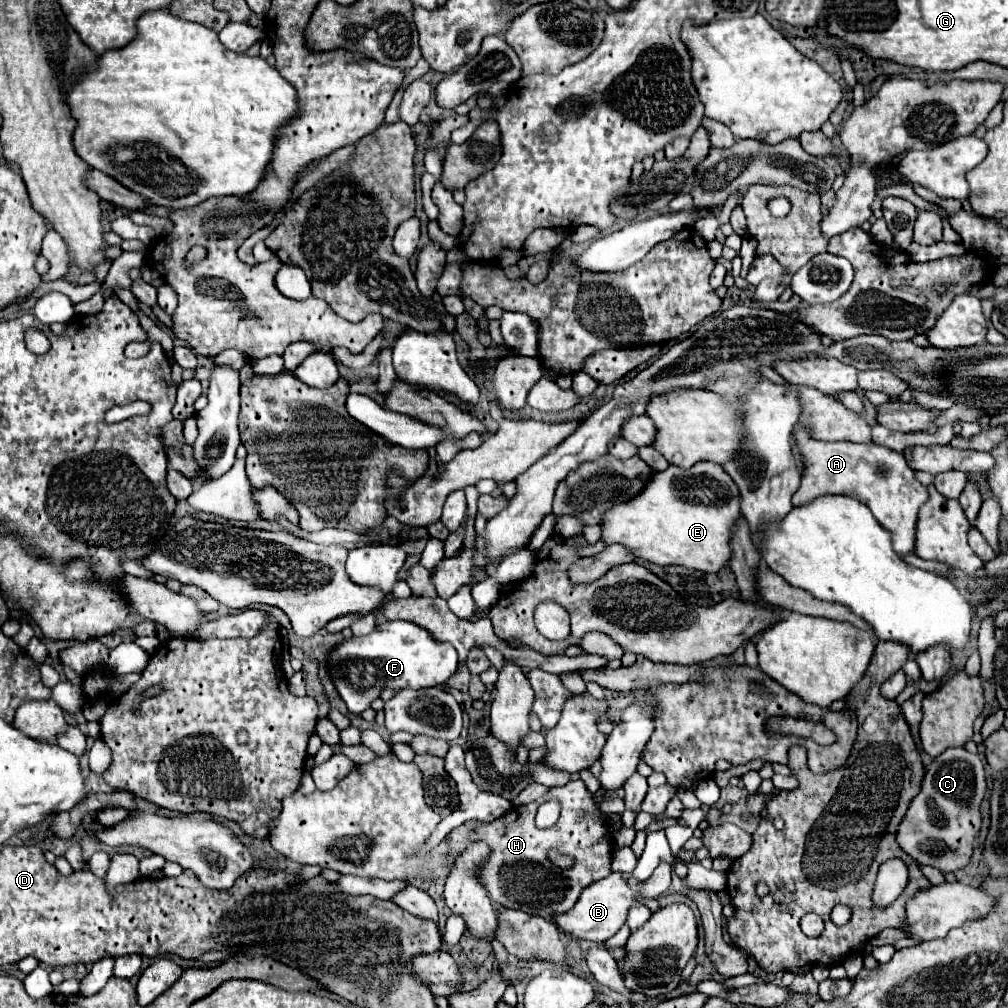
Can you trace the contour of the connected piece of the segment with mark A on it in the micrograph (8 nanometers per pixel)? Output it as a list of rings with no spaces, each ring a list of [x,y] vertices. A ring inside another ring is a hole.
[[[805,428],[795,432],[797,448],[805,460],[801,486],[793,496],[793,506],[805,506],[819,496],[851,496],[863,502],[877,522],[893,534],[893,548],[899,556],[913,554],[919,508],[929,500],[929,490],[917,482],[915,472],[903,454],[877,444],[825,442],[809,436]]]

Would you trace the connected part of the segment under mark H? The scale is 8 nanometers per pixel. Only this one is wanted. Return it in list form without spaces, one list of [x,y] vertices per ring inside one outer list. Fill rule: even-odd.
[[[571,780],[565,786],[551,788],[539,800],[533,800],[523,806],[513,806],[499,820],[473,826],[471,822],[455,828],[449,836],[449,862],[455,862],[455,856],[465,850],[467,840],[483,840],[491,846],[493,854],[487,866],[481,870],[481,880],[487,886],[489,896],[495,904],[501,904],[511,910],[523,910],[527,914],[543,916],[555,920],[555,916],[569,912],[579,900],[583,888],[609,876],[611,860],[615,852],[611,828],[603,822],[599,804],[595,802],[591,790],[581,780]],[[557,798],[561,802],[561,816],[551,828],[537,828],[535,814],[543,802]],[[585,810],[583,818],[577,818],[577,812]],[[549,850],[559,850],[573,858],[573,866],[559,868],[549,860]]]

